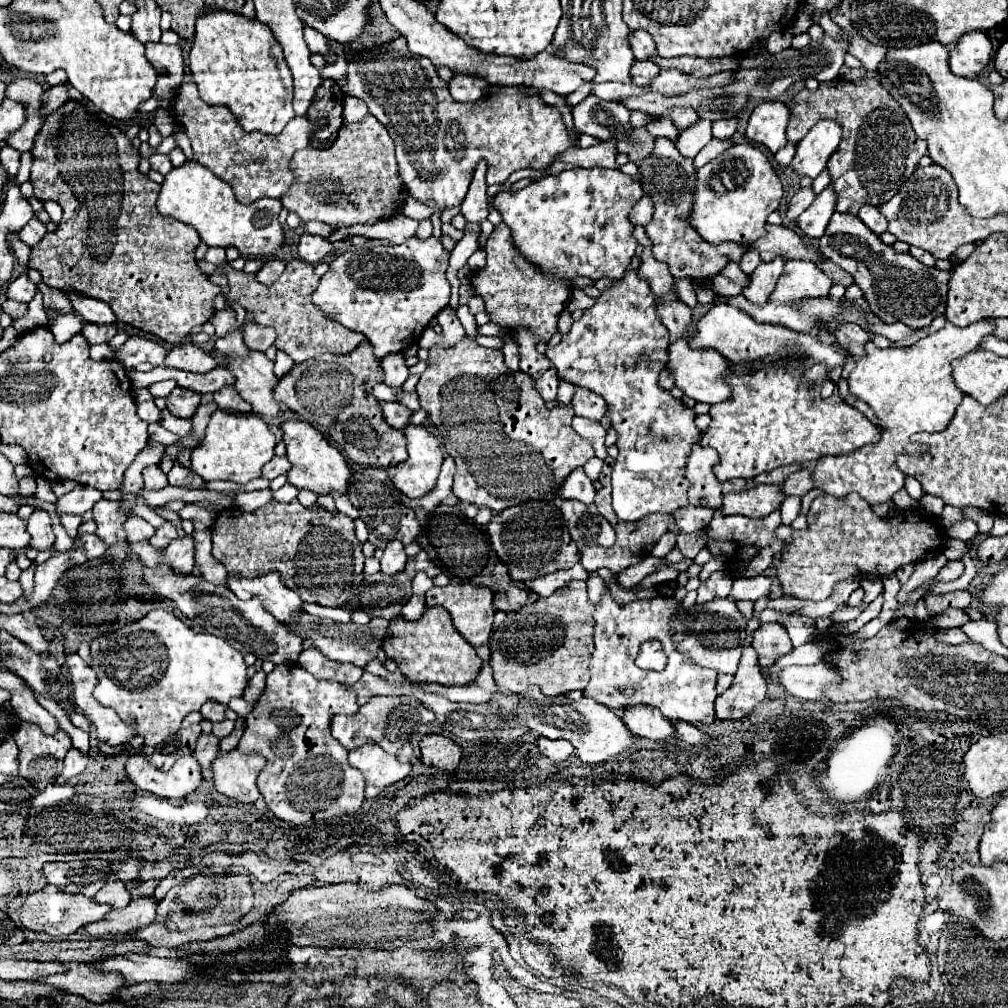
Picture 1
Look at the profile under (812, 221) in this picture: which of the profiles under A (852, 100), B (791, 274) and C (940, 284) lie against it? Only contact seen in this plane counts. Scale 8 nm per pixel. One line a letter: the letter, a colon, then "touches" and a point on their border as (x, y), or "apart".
A: touches (836, 196)
B: apart
C: touches (827, 224)

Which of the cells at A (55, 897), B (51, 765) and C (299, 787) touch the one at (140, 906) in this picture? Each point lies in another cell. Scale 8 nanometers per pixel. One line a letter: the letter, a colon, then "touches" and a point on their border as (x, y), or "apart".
A: touches (98, 920)
B: apart
C: apart

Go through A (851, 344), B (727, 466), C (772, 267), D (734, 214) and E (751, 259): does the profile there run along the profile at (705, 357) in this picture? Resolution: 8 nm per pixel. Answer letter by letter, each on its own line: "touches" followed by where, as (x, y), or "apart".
A: apart
B: touches (727, 385)
C: apart
D: apart
E: apart

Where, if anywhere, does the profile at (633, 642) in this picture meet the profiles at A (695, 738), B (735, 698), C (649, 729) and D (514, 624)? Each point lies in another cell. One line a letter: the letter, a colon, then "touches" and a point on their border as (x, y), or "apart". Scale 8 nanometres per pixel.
A: touches (685, 721)
B: touches (714, 706)
C: touches (647, 705)
D: touches (593, 647)

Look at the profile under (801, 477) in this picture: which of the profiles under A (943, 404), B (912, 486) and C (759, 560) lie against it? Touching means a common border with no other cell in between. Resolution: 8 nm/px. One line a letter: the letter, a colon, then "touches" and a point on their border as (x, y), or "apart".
A: touches (811, 478)
B: apart
C: apart

